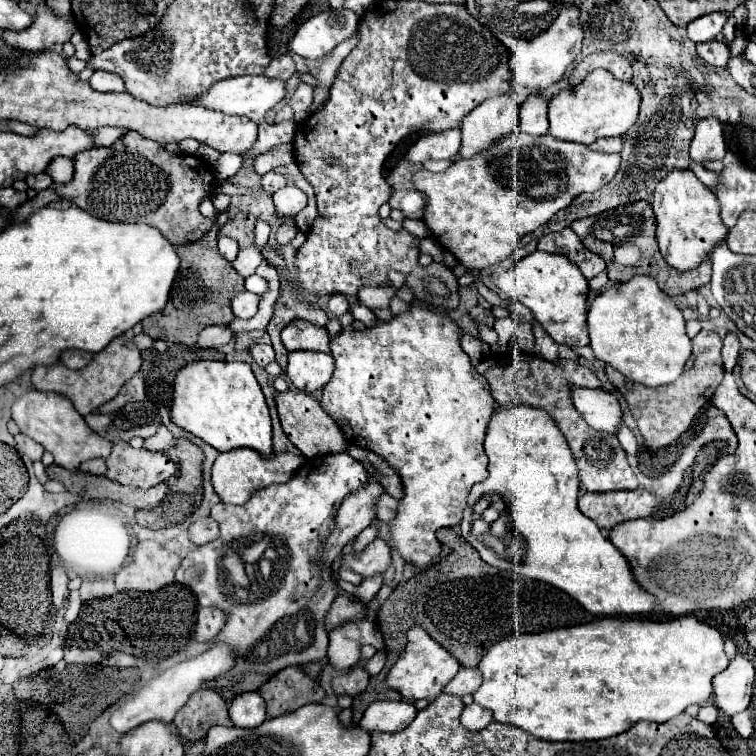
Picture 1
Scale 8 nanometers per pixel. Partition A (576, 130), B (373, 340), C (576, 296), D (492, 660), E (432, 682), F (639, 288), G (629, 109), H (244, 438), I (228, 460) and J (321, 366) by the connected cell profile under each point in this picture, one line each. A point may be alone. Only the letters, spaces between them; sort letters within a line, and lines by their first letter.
A G
B
C
D
E
F
H
I
J

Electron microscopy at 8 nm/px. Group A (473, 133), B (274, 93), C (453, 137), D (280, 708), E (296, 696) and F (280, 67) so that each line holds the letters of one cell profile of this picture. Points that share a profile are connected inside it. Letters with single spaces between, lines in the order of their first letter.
A
B
C
D E
F

